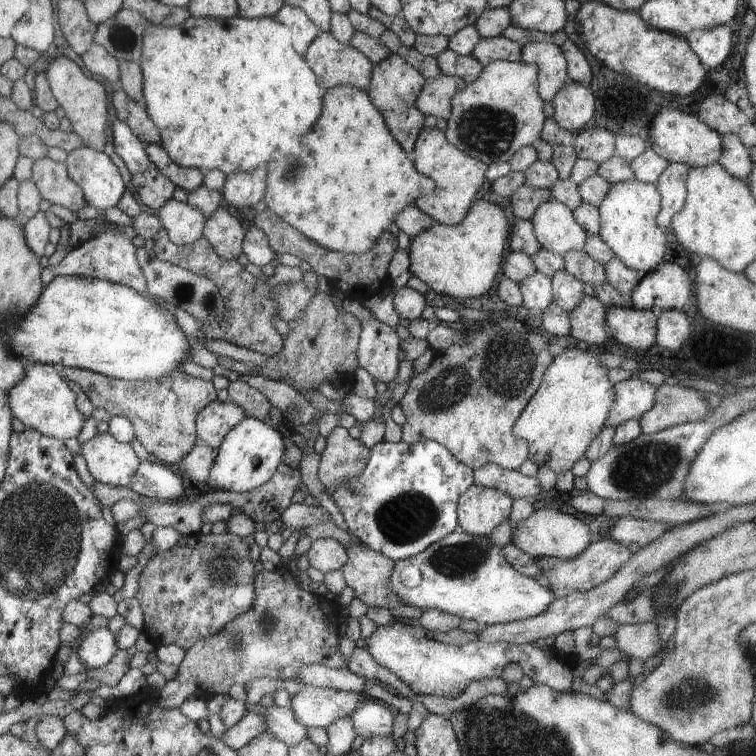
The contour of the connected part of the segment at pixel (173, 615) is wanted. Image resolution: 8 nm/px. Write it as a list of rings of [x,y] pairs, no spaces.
[[[200,532],[182,535],[172,548],[155,554],[139,576],[139,589],[135,595],[143,610],[144,632],[149,640],[157,646],[178,645],[186,650],[199,640],[221,631],[238,615],[248,612],[257,600],[254,564],[261,552],[253,535],[241,537],[230,532],[217,535]]]

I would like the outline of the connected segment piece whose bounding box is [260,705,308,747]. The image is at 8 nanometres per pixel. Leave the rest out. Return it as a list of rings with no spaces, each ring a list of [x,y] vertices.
[[[273,705],[266,707],[260,715],[265,721],[265,730],[271,732],[278,740],[285,741],[290,747],[298,741],[308,739],[306,727],[303,727],[288,707]]]

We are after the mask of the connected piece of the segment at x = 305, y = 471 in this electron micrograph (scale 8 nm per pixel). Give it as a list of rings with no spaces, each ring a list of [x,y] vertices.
[[[313,452],[307,455],[302,453],[298,468],[300,471],[301,483],[306,485],[310,495],[315,499],[316,503],[324,507],[325,510],[330,513],[334,525],[338,529],[347,531],[348,526],[346,526],[346,521],[342,516],[342,512],[340,512],[340,508],[338,508],[334,500],[322,489],[324,485],[319,480],[317,474],[320,460],[321,454]]]

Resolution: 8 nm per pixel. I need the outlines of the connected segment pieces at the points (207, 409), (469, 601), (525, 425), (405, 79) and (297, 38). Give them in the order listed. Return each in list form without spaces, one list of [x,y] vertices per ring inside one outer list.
[[[232,400],[220,401],[205,406],[197,416],[199,440],[210,448],[218,449],[225,436],[246,418],[245,409]]]
[[[462,530],[446,535],[444,539],[416,556],[398,560],[391,577],[391,589],[406,605],[425,608],[425,610],[440,609],[458,618],[476,620],[480,626],[532,619],[544,614],[553,604],[553,600],[558,599],[547,584],[518,572],[518,569],[505,559],[503,547],[492,544],[490,535],[476,536]]]
[[[565,347],[550,364],[541,380],[537,394],[529,400],[525,410],[520,413],[513,431],[517,437],[529,442],[529,459],[538,466],[548,466],[556,474],[570,471],[572,466],[585,456],[590,443],[601,434],[608,424],[611,409],[617,402],[615,386],[609,377],[610,369],[603,365],[601,356],[596,352],[575,347]]]
[[[393,53],[373,65],[372,82],[366,90],[372,104],[382,113],[390,134],[409,154],[412,154],[417,136],[424,128],[425,113],[417,108],[416,100],[426,82],[428,80],[413,65]]]
[[[285,4],[279,8],[273,18],[291,28],[294,50],[302,55],[310,43],[322,33],[321,28],[314,24],[313,19],[305,10],[294,5]]]

